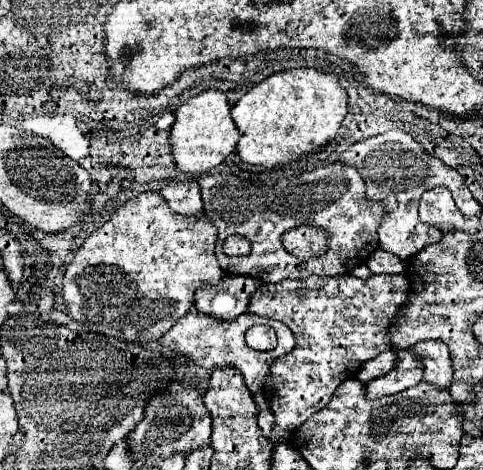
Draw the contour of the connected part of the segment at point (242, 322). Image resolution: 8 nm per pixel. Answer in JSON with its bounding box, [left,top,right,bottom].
[159,306,295,394]

